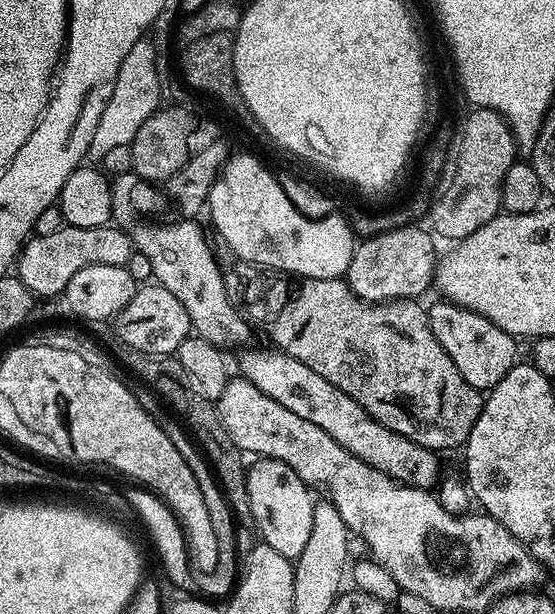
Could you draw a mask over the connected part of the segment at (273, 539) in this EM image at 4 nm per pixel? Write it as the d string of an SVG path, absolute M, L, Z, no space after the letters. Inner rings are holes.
M258 457L257 462L248 467L247 500L249 501L249 518L257 525L261 533L260 541L275 548L279 556L296 560L303 552L307 540L311 537L311 516L315 505L310 487L283 460Z

